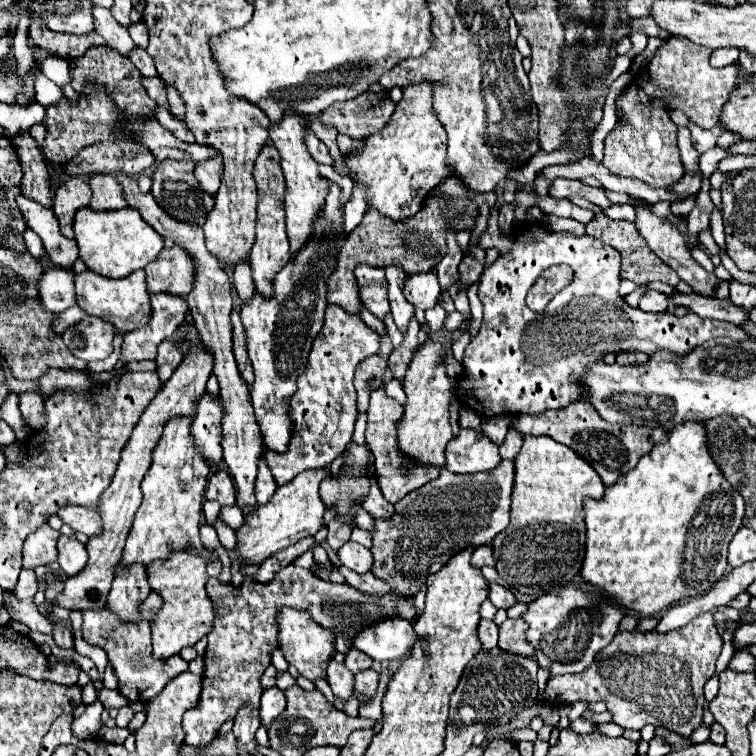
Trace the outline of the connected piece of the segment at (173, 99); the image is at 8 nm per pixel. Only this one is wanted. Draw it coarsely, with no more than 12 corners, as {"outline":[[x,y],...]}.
{"outline":[[169,84],[169,112],[177,120],[185,120],[185,102]]}

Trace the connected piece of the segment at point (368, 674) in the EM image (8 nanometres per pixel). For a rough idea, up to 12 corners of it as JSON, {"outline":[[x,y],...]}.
{"outline":[[375,670],[355,674],[355,688],[375,696],[379,674]]}

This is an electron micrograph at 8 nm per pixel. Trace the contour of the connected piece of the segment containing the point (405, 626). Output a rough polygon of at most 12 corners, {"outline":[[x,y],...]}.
{"outline":[[393,616],[357,632],[357,650],[383,662],[403,660],[419,638]]}

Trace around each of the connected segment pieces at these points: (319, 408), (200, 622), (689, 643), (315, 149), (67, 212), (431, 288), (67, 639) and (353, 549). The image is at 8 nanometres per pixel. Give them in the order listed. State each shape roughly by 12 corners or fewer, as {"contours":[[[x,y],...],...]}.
{"contours":[[[329,304],[291,398],[275,482],[329,468],[353,438],[353,374],[379,334]],[[173,552],[149,564],[163,606],[151,620],[165,660],[209,634],[207,560]],[[713,612],[621,630],[533,708],[603,700],[627,730],[691,736],[723,640]],[[307,130],[307,148],[319,164],[333,166],[327,146]],[[69,178],[53,198],[61,234],[75,238],[73,216],[91,200],[83,178]],[[435,272],[407,278],[403,294],[413,308],[437,304]],[[57,624],[53,632],[55,642],[61,648],[73,648],[73,634],[65,624]],[[347,542],[337,552],[339,560],[357,574],[371,572],[371,552]]]}

